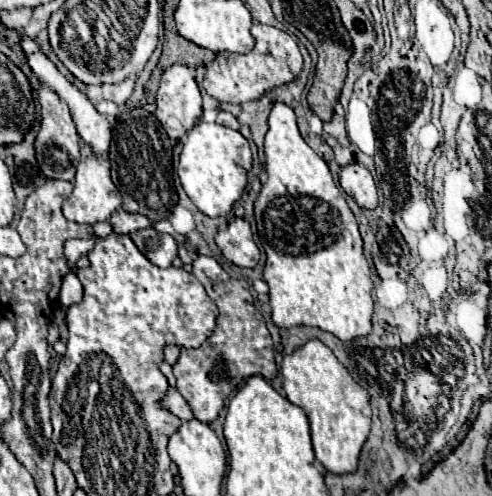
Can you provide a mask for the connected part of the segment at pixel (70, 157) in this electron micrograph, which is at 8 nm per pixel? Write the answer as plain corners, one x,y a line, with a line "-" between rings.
44,84
38,90
38,100
42,106
42,122
40,122
38,136
34,140
38,166
48,178
72,182
74,174
76,174
76,166
80,162
80,136
76,132
76,124
72,120
70,108
52,88
48,88

